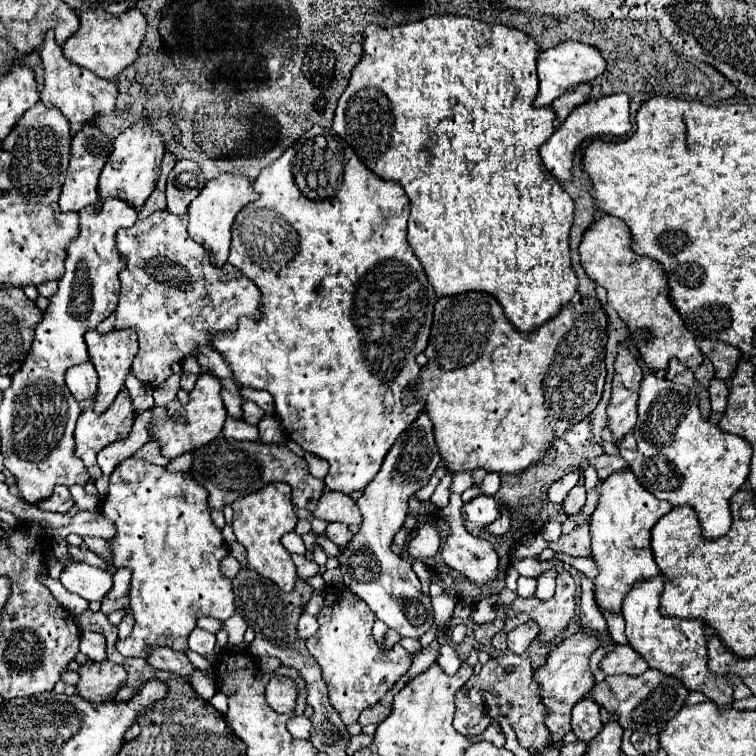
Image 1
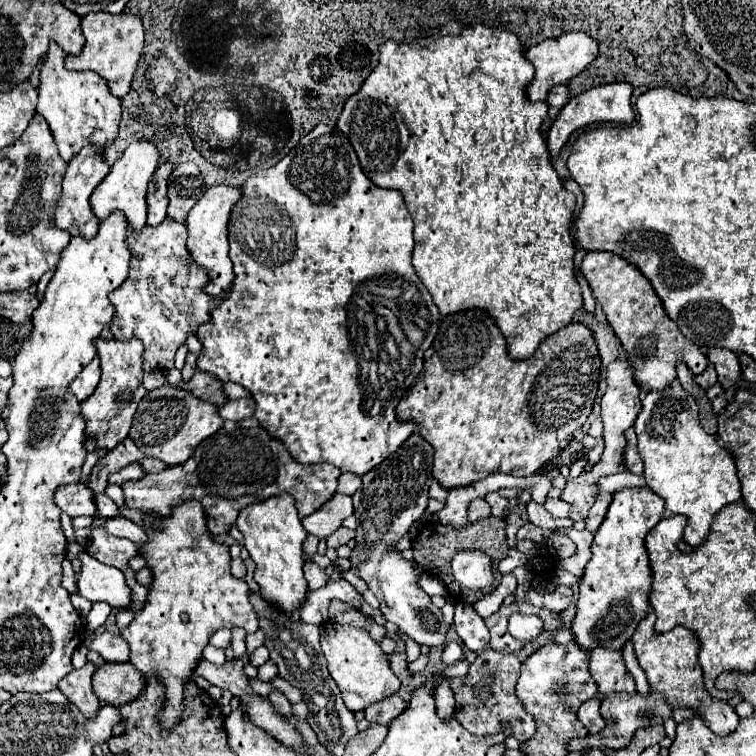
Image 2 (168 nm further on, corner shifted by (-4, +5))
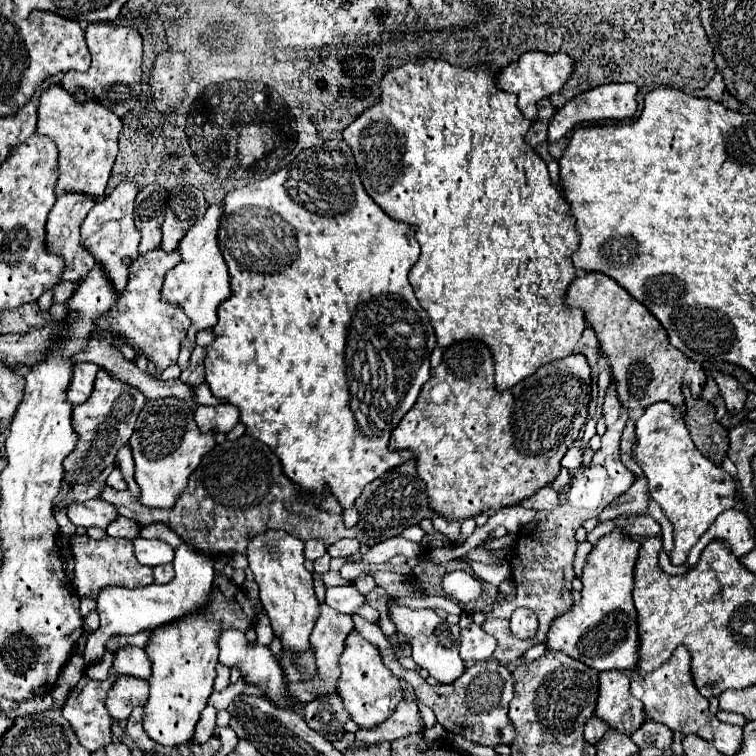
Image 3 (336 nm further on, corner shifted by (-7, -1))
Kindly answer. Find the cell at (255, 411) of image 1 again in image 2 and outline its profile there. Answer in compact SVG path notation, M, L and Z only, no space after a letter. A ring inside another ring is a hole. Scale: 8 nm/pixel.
M237 399L237 401L227 401L219 407L219 415L229 421L241 421L253 415L253 399Z

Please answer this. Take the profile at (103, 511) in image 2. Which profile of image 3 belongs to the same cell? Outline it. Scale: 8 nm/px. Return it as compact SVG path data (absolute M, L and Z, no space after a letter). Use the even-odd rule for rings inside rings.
M118 515L106 529L106 533L110 537L124 537L124 539L138 537L138 531L140 531L140 525L128 517L122 517L122 515Z

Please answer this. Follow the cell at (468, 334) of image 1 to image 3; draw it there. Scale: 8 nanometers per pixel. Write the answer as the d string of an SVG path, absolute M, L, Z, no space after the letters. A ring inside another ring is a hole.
M478 339L458 341L444 349L442 363L430 371L430 379L424 383L416 407L392 431L390 447L414 451L418 475L428 487L430 507L448 521L462 521L488 509L516 505L546 483L552 483L560 473L562 457L586 423L590 393L590 365L582 353L546 363L528 379L506 391L498 391L494 385L494 355L486 343Z

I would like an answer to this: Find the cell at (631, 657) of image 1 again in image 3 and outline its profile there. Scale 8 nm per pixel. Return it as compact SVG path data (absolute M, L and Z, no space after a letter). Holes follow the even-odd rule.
M624 671L600 673L600 695L596 715L610 727L632 733L644 723L644 705L630 693L630 677Z

